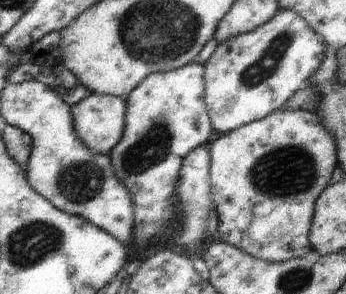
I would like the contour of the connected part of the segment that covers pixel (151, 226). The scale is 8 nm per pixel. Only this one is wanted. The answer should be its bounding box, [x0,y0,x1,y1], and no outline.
[108,59,214,247]

